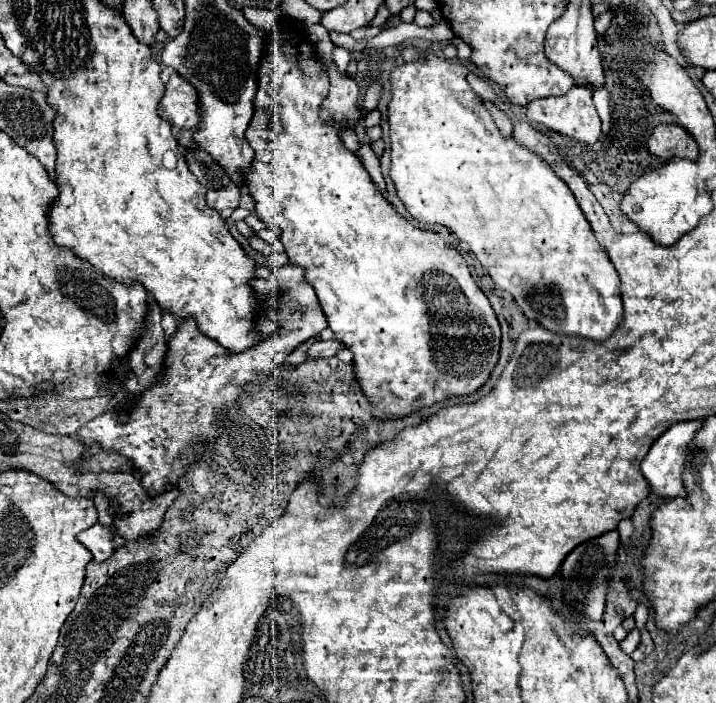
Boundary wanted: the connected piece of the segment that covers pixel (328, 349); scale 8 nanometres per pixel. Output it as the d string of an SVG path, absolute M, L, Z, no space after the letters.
M314 341L310 345L310 349L306 351L306 357L332 357L336 355L340 349L340 343L338 341Z

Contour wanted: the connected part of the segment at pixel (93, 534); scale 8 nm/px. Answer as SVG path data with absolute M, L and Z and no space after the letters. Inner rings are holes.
M100 523L80 532L77 535L77 540L87 549L90 549L96 563L106 561L114 551L112 549L112 533L108 531L108 527L102 527Z

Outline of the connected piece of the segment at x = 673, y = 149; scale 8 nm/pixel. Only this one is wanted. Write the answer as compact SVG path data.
M660 123L652 131L648 139L648 151L662 159L672 159L672 157L696 159L698 157L698 145L692 139L692 135L680 125L666 125L666 123Z

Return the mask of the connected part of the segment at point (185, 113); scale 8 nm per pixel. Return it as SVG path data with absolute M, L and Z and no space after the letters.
M172 73L160 99L158 113L176 127L194 129L200 121L196 89L192 89L192 85L188 85L188 81L184 81L178 73Z

